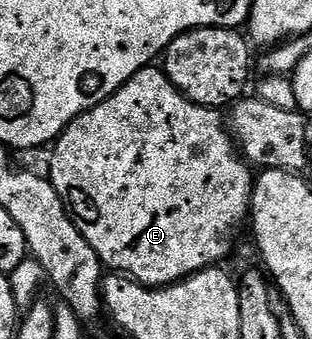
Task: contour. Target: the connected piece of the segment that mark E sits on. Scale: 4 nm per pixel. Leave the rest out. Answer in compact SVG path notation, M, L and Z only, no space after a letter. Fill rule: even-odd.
M151 64L145 66L132 80L128 80L108 100L104 100L96 108L84 112L75 122L70 123L66 130L53 143L54 155L50 158L50 171L48 177L56 188L56 192L62 197L62 202L70 211L77 222L84 240L92 244L92 248L100 256L103 267L114 272L121 272L129 276L135 282L141 282L143 286L168 286L189 278L191 274L198 274L202 270L209 270L222 264L222 261L230 254L234 246L234 237L242 225L247 225L252 214L254 200L255 171L250 162L244 160L236 145L236 138L228 129L227 119L221 118L217 109L201 106L192 100L188 100L170 83L165 69Z

